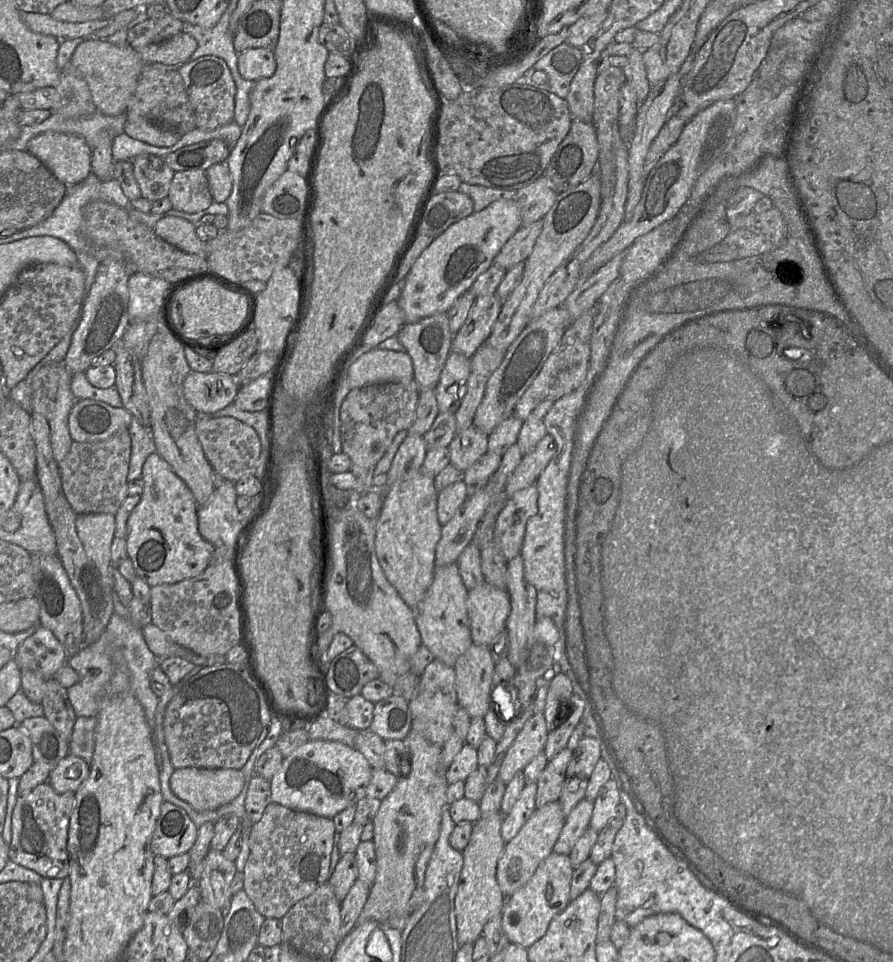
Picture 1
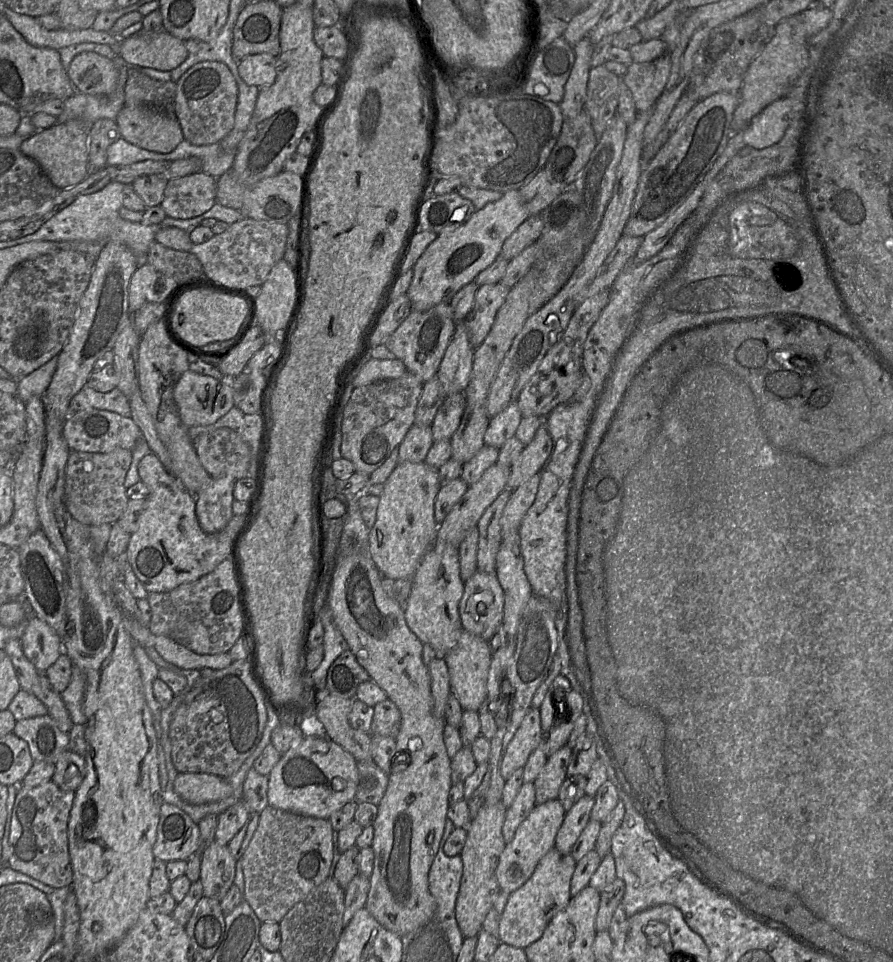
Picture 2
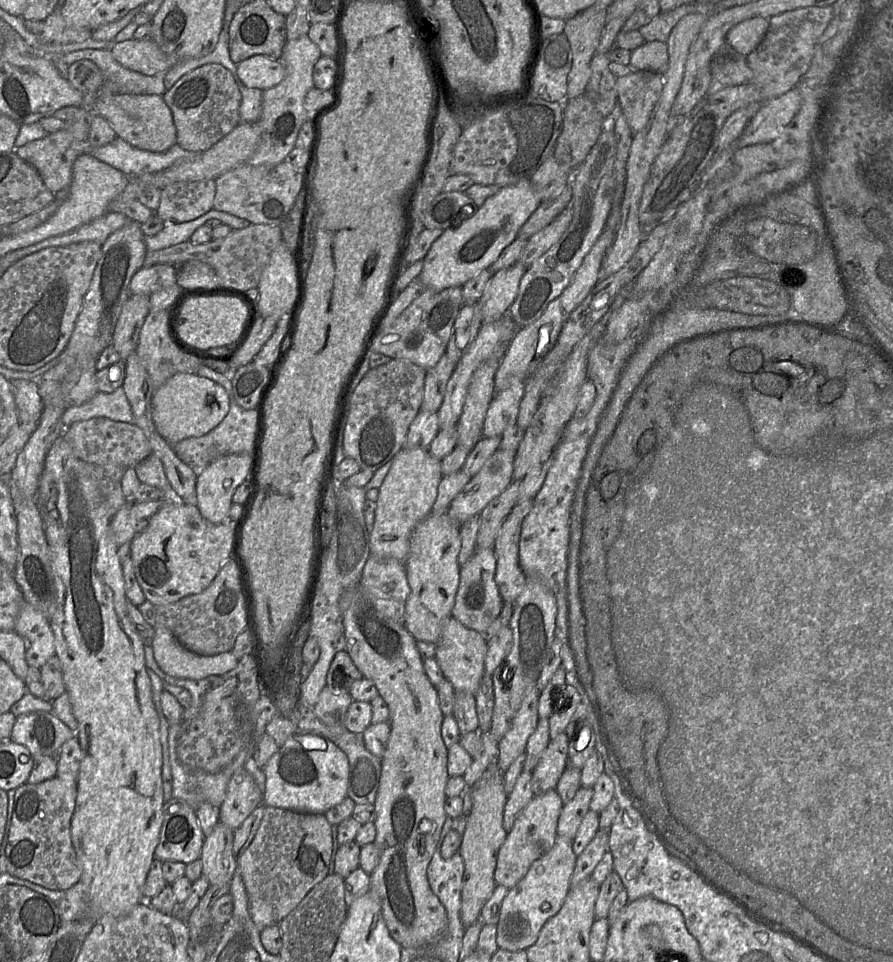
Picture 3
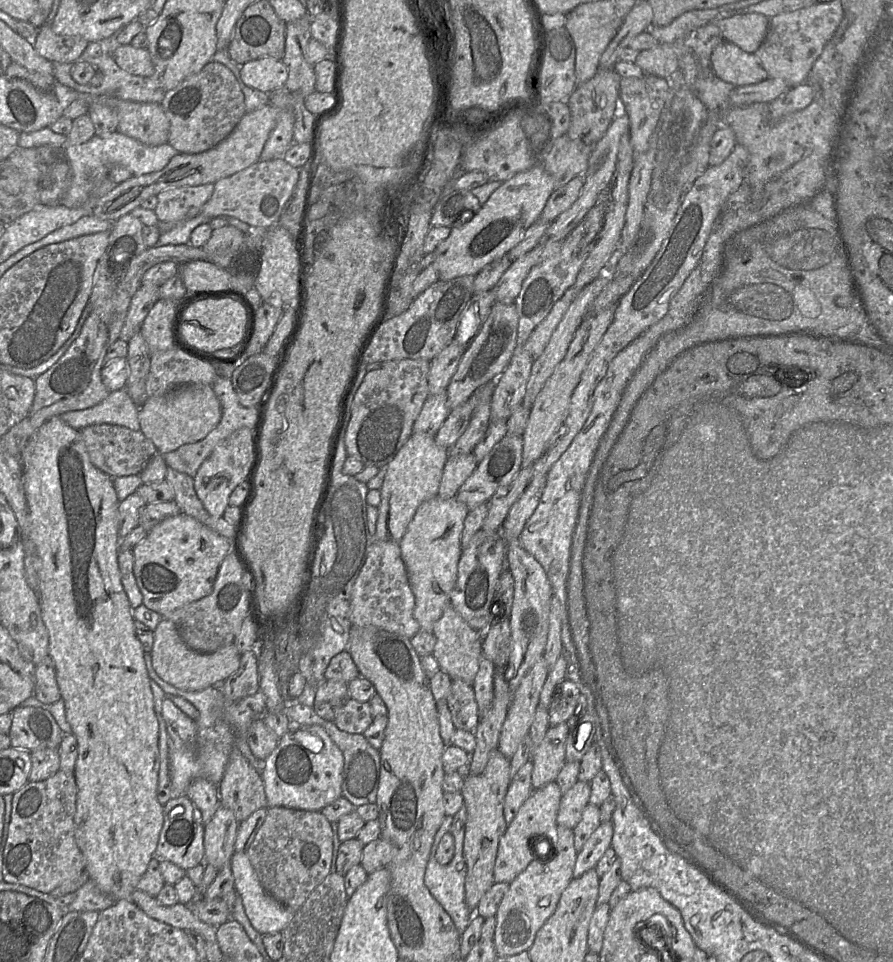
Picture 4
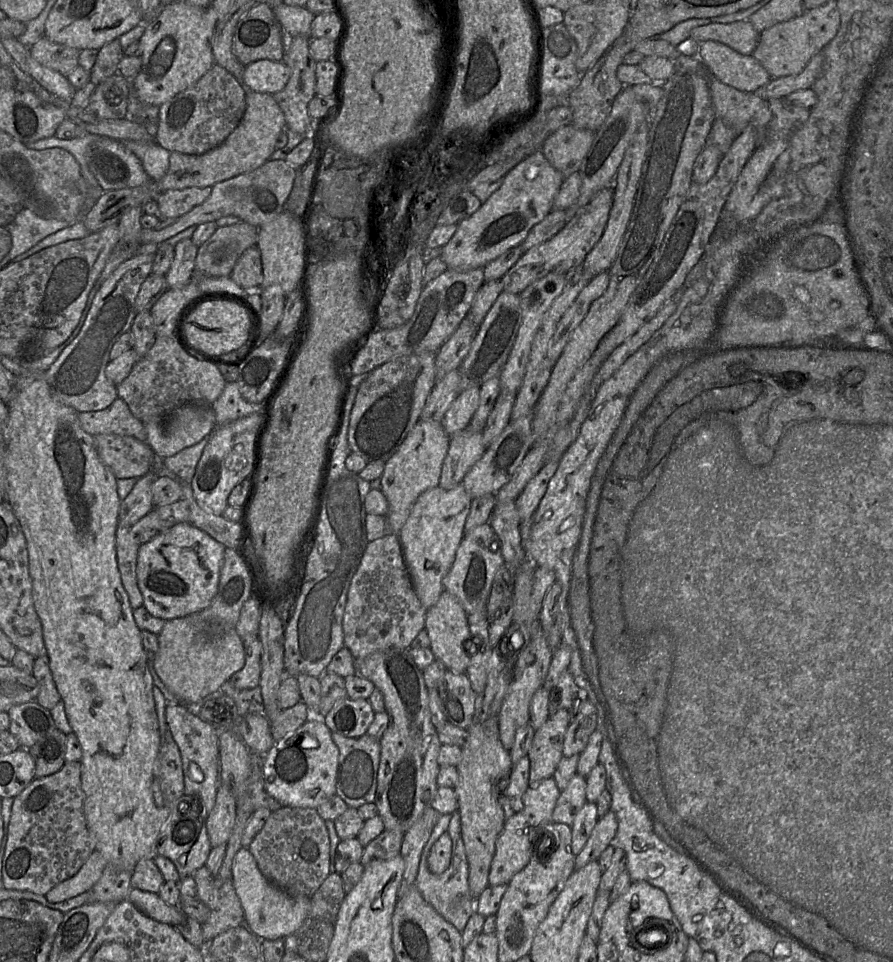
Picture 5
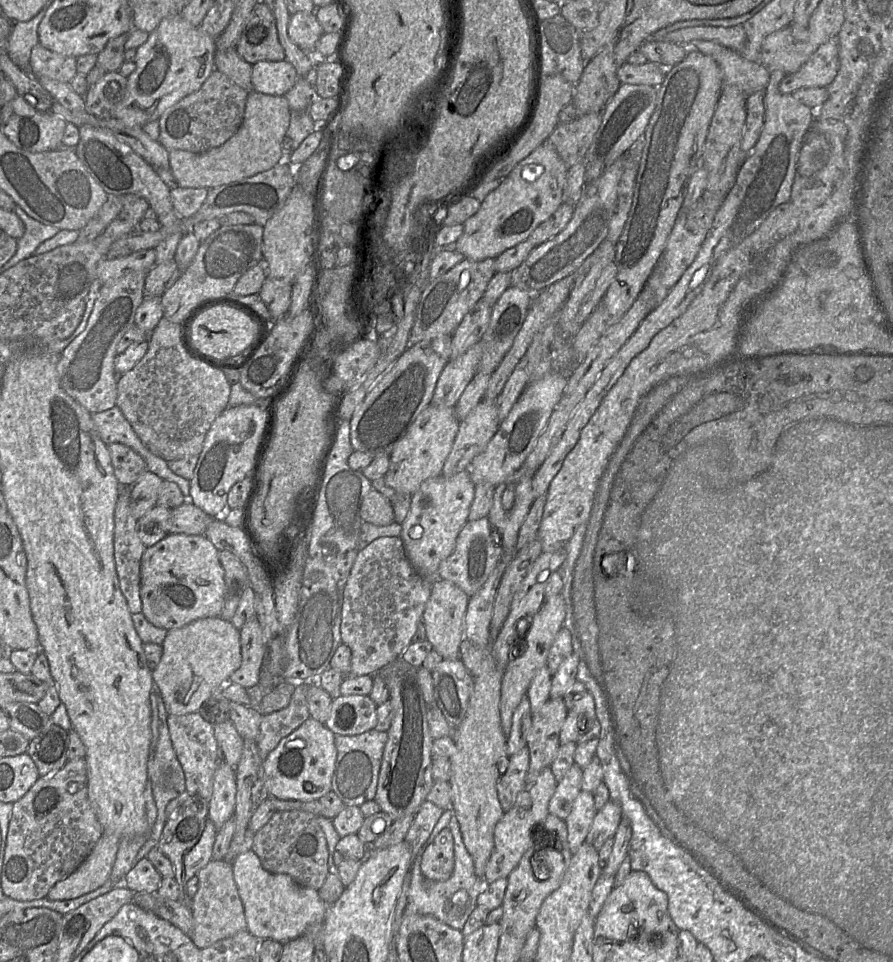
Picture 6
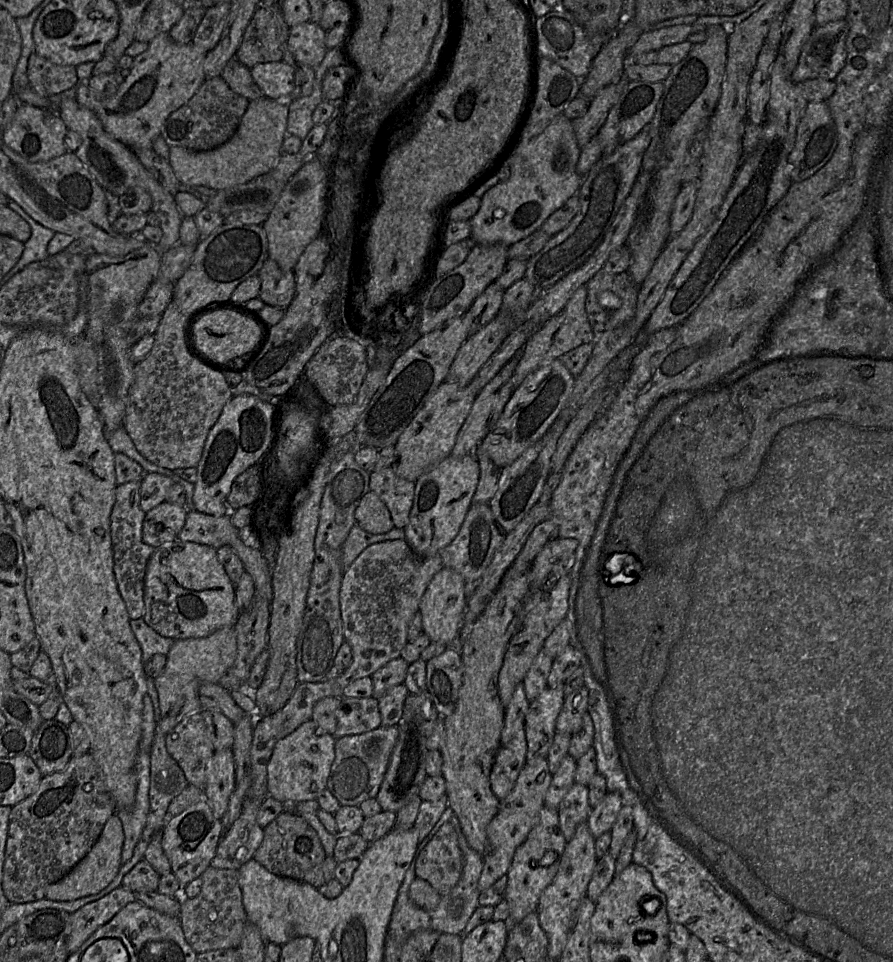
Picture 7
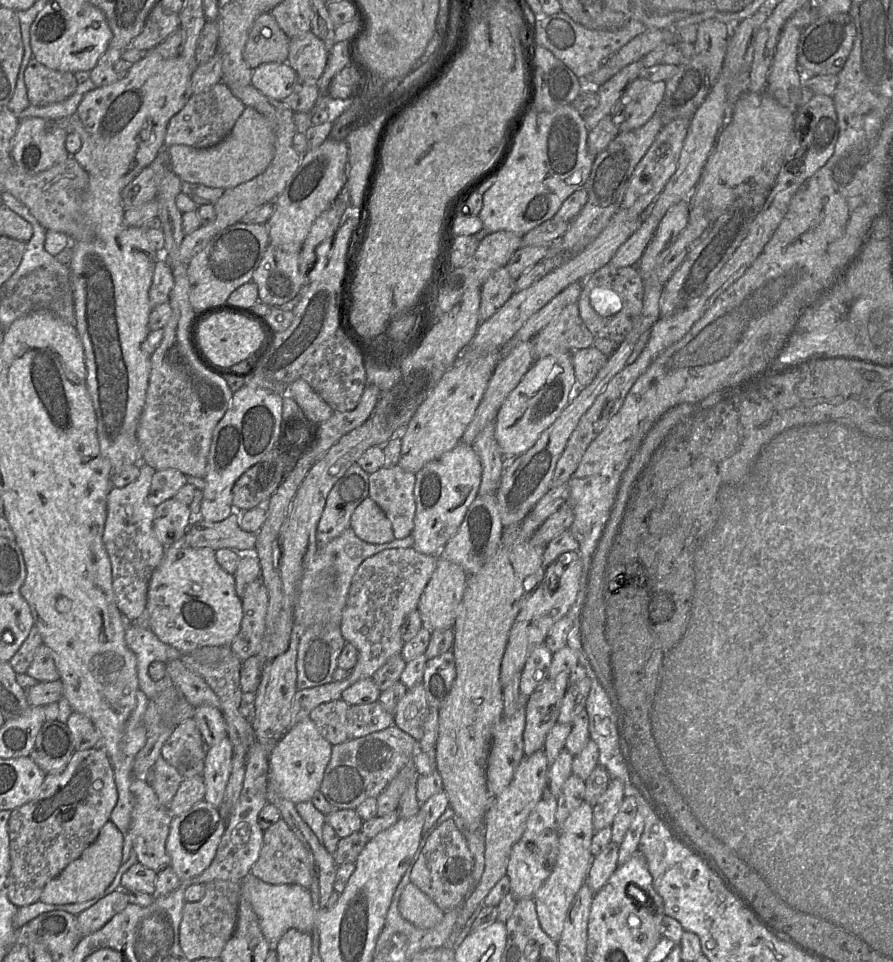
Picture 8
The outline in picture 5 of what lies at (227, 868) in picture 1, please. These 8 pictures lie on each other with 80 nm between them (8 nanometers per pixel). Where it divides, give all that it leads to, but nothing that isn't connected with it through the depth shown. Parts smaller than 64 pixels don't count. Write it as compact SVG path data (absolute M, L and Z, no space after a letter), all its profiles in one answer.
M219 779L215 805L206 818L206 829L212 848L221 844L227 844L235 819L235 797Z

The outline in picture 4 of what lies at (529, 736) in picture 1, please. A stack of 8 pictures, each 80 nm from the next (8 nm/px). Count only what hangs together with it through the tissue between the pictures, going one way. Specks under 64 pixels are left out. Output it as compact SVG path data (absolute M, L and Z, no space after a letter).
M544 657L540 658L527 672L513 694L497 747L508 759L515 754L522 739L529 735L549 670Z

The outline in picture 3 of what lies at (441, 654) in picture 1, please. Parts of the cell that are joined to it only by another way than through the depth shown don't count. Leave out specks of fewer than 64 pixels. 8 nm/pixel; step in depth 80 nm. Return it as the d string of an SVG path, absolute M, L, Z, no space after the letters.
M447 513L430 514L417 524L411 534L409 553L405 560L410 594L405 605L404 625L416 641L437 644L447 620L452 616L460 582L460 527Z

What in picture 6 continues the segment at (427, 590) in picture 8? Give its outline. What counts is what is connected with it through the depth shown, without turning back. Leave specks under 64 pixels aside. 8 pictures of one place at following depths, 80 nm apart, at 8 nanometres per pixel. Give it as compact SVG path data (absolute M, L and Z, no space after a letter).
M436 579L431 587L431 594L425 605L422 622L425 626L426 639L443 659L460 659L460 644L464 638L465 616L469 596L456 584L444 579Z

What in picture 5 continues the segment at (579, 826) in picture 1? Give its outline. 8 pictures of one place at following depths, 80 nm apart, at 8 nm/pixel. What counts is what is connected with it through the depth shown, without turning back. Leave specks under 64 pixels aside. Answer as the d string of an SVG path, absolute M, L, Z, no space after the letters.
M576 773L560 792L552 813L553 822L571 826L586 802L586 778Z

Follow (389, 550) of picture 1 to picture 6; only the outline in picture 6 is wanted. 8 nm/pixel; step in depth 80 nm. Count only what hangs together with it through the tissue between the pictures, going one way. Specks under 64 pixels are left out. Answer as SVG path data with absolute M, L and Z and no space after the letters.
M430 404L415 419L391 452L389 469L384 476L386 484L398 493L413 495L424 481L442 475L459 425L460 420L454 407L437 407Z

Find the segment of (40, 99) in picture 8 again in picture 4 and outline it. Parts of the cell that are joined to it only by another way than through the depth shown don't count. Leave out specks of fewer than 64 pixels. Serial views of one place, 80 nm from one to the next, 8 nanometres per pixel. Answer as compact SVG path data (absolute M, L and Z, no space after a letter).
M46 22L38 28L34 48L43 58L51 62L73 64L87 47L88 41L81 36L56 34Z

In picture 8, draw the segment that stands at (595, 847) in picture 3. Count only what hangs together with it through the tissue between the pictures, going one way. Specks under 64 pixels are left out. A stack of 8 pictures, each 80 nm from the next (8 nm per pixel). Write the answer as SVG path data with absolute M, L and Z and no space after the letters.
M611 779L604 794L593 805L595 831L611 827L625 797L623 783L618 779Z

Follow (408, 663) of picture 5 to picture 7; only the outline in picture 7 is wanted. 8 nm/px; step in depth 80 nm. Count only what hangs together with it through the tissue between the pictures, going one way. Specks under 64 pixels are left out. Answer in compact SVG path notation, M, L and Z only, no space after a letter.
M401 717L398 724L398 738L392 750L389 764L381 783L376 800L382 811L397 812L419 794L419 790L428 777L425 770L427 738L423 736L417 724L411 719Z

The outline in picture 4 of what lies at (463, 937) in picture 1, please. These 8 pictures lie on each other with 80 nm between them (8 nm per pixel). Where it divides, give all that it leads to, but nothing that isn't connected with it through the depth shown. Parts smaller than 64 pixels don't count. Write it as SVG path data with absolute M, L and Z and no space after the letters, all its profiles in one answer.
M498 749L489 757L484 771L479 775L466 775L460 791L467 811L463 854L467 866L465 901L475 911L483 895L494 884L493 873L501 836L507 824L504 818L504 799L511 781L510 759Z

